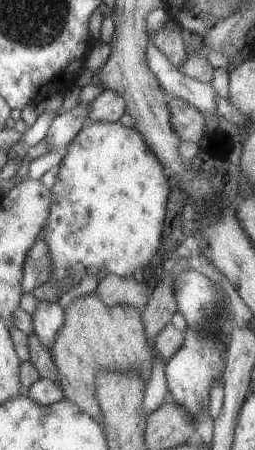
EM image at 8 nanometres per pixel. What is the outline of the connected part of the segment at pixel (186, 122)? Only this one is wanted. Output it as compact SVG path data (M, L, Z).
M169 97L169 115L173 131L182 142L198 143L205 135L205 116L183 98Z

